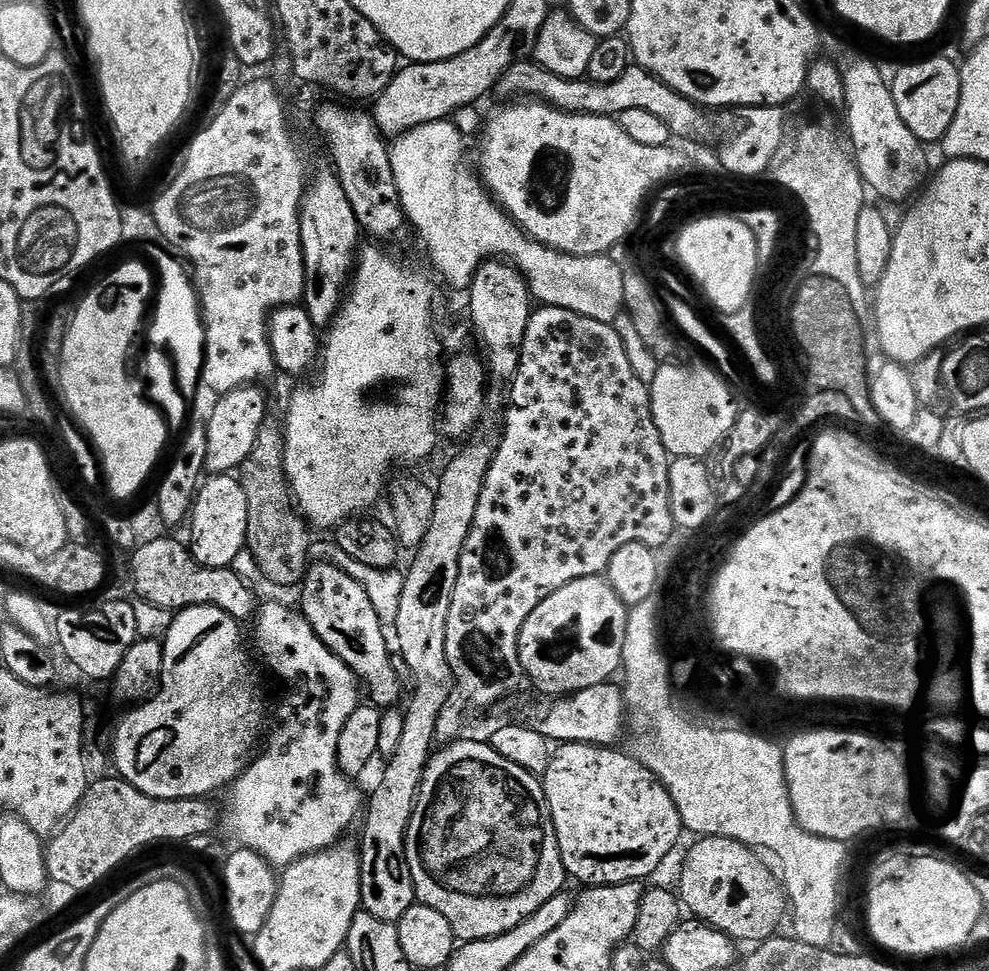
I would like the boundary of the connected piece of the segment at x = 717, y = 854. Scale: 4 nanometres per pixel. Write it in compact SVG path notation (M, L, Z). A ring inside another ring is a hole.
M725 836L697 839L688 849L686 866L682 866L682 882L678 899L693 912L697 921L708 924L733 941L759 942L774 936L778 918L786 910L786 893L778 879L746 844Z

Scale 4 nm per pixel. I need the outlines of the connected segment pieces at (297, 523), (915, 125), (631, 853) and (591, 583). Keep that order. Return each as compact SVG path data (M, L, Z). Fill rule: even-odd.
M270 410L262 420L254 450L239 468L238 479L246 493L249 511L247 551L255 558L257 571L280 586L287 582L288 576L295 582L301 581L310 564L311 531L294 507L291 488L285 478L283 421L278 412Z
M944 56L920 60L898 69L896 77L891 77L890 87L894 106L898 106L902 122L910 126L912 133L926 146L932 146L935 140L936 143L943 141L946 130L950 130L950 122L954 122L954 114L958 114L958 98L962 98L960 64Z
M561 744L553 751L542 773L546 802L552 815L552 830L558 838L564 871L580 886L601 888L607 884L647 881L654 866L662 862L663 856L685 831L678 806L674 806L674 798L670 798L660 779L627 751L619 752L618 749L598 744Z
M603 575L578 578L570 582L570 586L562 586L562 590L550 594L550 598L546 598L546 602L542 602L522 626L518 638L518 654L525 677L529 681L532 679L544 694L552 698L570 696L578 690L609 683L615 677L612 675L615 672L617 675L622 668L620 658L629 611L629 605L624 604L618 594L614 594Z

